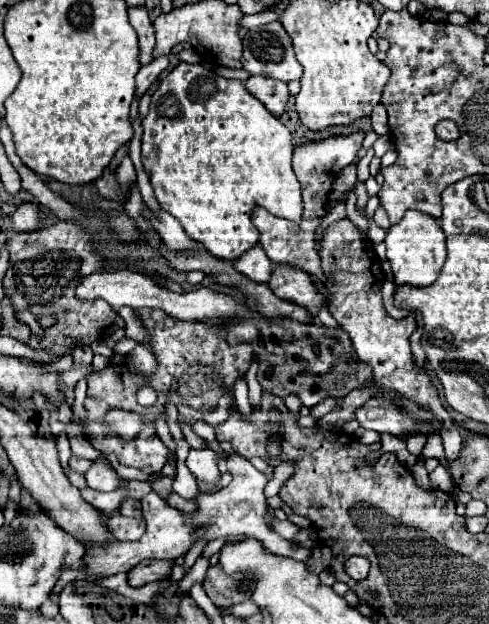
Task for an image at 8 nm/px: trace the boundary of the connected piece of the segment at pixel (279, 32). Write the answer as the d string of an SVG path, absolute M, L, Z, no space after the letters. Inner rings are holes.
M272 21L256 29L248 29L242 43L244 43L244 53L240 61L242 61L242 67L250 75L264 75L264 77L272 77L278 81L286 81L286 83L302 77L302 65L298 63L294 49L292 49L292 41L280 21Z

